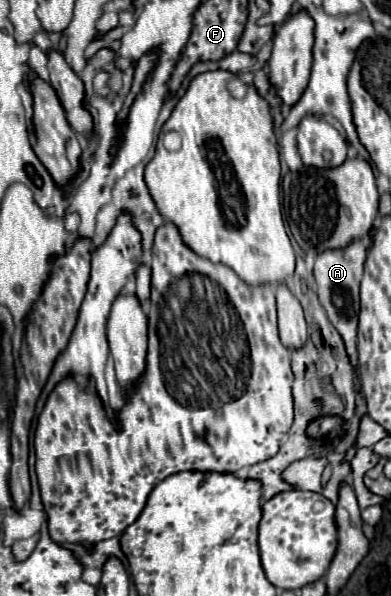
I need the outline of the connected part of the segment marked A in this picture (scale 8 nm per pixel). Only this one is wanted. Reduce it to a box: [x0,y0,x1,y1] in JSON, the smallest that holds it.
[315,240,365,368]

